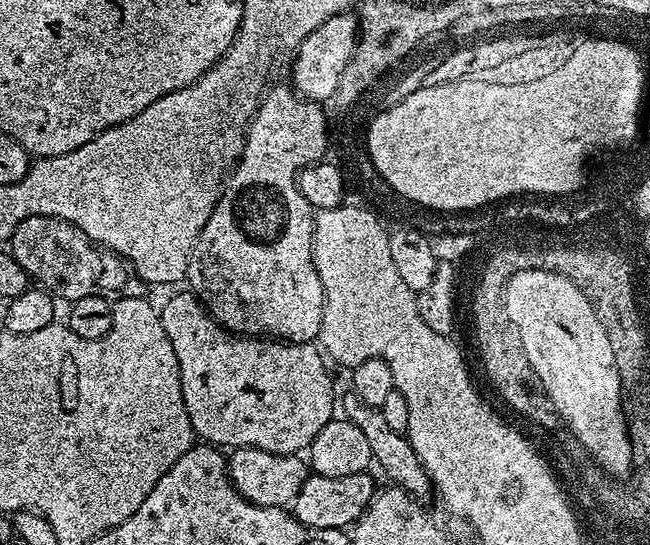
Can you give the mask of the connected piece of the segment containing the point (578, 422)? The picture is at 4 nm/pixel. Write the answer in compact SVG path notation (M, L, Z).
M547 267L529 268L527 272L517 274L516 280L510 281L508 308L510 318L515 318L520 332L524 332L526 351L528 356L532 356L536 372L540 372L543 384L548 384L548 392L552 392L552 400L556 400L560 412L564 412L566 422L572 423L572 429L580 432L580 440L584 440L584 444L588 444L588 448L592 448L592 452L596 452L612 472L624 472L624 468L632 471L630 440L624 440L624 424L620 424L624 413L621 411L620 371L610 338L582 289L558 271Z

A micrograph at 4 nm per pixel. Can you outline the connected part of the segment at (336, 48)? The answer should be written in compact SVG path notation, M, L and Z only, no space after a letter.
M351 11L339 12L326 18L326 22L322 22L318 30L306 34L304 41L298 46L298 51L295 53L297 54L296 61L292 64L291 87L295 88L301 96L305 96L307 100L331 101L339 90L343 71L346 70L355 52L357 35L357 17Z

